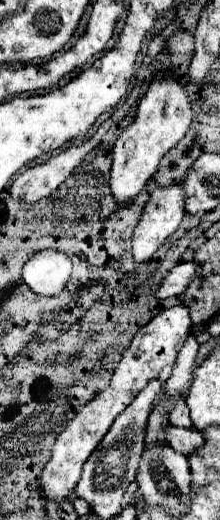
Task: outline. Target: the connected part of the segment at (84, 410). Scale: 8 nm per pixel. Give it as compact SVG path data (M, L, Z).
M179 303L171 309L161 311L145 327L139 329L139 333L133 337L131 345L123 353L123 359L117 365L109 387L103 389L99 395L95 395L89 403L81 405L79 411L75 413L75 419L71 419L67 427L57 435L53 451L51 451L51 459L41 473L41 489L47 499L53 499L53 501L69 499L71 491L75 489L81 477L83 463L89 459L91 451L99 445L103 435L109 431L115 417L133 401L133 397L145 387L149 379L159 377L165 365L175 363L177 353L181 345L185 343L185 339L189 337L189 333L191 333L191 315L185 303Z

